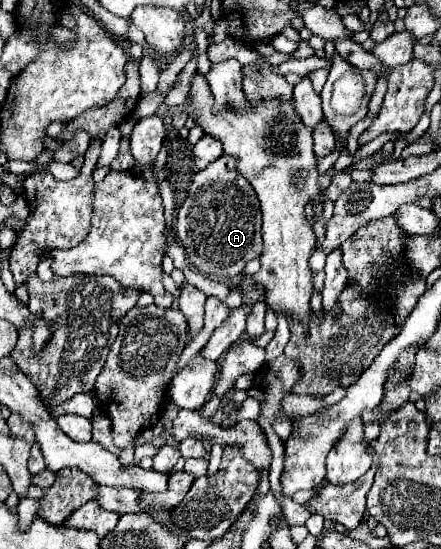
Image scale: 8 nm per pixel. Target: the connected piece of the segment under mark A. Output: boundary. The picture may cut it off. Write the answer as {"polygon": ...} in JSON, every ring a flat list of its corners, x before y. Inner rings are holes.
{"polygon":[[223,154,221,158,217,158,207,168,195,174,187,198,177,210,175,234,181,240,181,246,185,248,185,254,197,272,209,274,209,278,225,280,243,274,245,264,261,256,263,240,259,224,261,212,255,190,237,172,235,160],[215,212,223,212,227,214,227,218,223,218,221,222,221,216,219,220,213,216]]}

